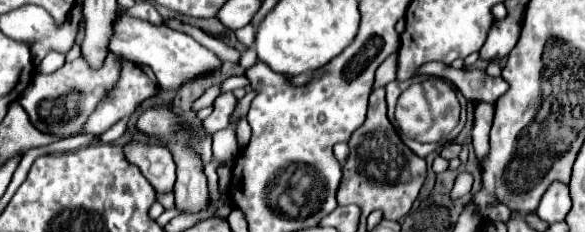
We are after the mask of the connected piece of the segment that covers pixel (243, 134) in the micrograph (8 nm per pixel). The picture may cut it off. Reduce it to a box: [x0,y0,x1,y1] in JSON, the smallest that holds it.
[233,117,251,149]

